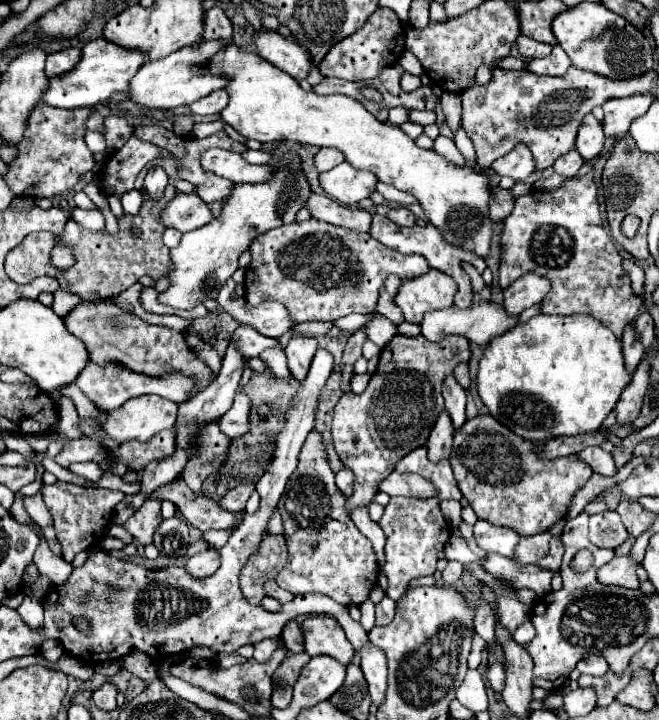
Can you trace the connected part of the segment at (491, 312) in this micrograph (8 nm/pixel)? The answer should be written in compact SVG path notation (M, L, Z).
M481 301L467 309L457 309L453 305L449 309L441 309L441 311L427 311L423 317L423 323L421 323L421 335L427 337L429 341L441 341L445 335L453 333L453 335L467 337L471 343L487 345L493 337L499 337L505 331L509 331L511 327L515 327L515 323L517 323L517 317L509 315L503 305L497 305L493 301Z

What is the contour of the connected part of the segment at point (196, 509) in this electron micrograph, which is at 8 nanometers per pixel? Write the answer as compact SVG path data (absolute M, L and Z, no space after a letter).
M179 477L147 495L147 499L167 499L175 503L175 507L183 513L183 519L201 531L231 529L235 523L231 511L223 509L215 499L197 497L189 491L189 487L185 487L185 483L181 483Z

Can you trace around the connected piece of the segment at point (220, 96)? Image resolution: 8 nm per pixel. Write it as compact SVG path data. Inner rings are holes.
M219 89L219 91L209 93L207 97L191 103L189 109L195 115L215 115L215 113L221 113L223 111L223 107L227 105L227 101L229 101L227 91L225 89Z

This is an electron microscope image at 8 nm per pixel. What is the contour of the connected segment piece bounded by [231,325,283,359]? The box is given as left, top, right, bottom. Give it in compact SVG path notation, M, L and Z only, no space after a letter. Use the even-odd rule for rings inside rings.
M239 325L231 337L241 353L245 355L245 359L251 359L251 357L259 357L265 349L271 349L271 347L277 347L277 349L283 349L281 341L279 339L269 339L269 337L263 337L261 333L253 331L251 327L245 327L245 325Z

